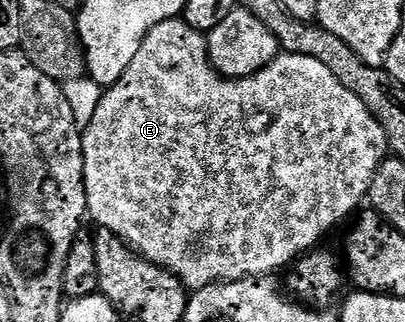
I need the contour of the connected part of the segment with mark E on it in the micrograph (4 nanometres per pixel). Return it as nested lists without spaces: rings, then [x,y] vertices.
[[[174,19],[159,23],[159,27],[155,27],[145,36],[143,47],[139,47],[135,59],[131,59],[131,67],[127,67],[127,71],[123,71],[121,78],[102,92],[99,99],[99,107],[95,107],[95,116],[91,118],[91,123],[83,126],[81,154],[83,155],[83,175],[85,176],[88,216],[90,218],[94,217],[98,221],[96,224],[100,228],[111,231],[116,237],[125,242],[126,245],[130,245],[136,253],[140,253],[142,257],[145,257],[151,263],[171,271],[181,280],[181,284],[185,286],[186,290],[192,291],[207,287],[216,281],[238,281],[244,277],[264,277],[276,274],[278,272],[276,269],[283,268],[282,270],[284,270],[286,267],[292,266],[302,255],[318,248],[322,244],[321,236],[324,233],[331,232],[344,217],[350,216],[349,218],[352,218],[362,208],[363,202],[369,196],[371,179],[375,179],[375,171],[387,156],[387,142],[383,127],[375,119],[375,115],[367,107],[367,103],[363,103],[363,99],[359,99],[359,95],[355,95],[355,91],[347,91],[347,87],[343,87],[343,83],[339,83],[339,79],[335,79],[335,75],[331,75],[331,70],[328,67],[323,67],[323,63],[319,63],[319,59],[315,59],[311,55],[295,55],[294,53],[282,51],[277,54],[277,58],[270,65],[263,67],[263,71],[259,71],[255,75],[222,77],[209,58],[209,43],[206,34],[195,31],[195,27],[191,27],[184,19]]]

